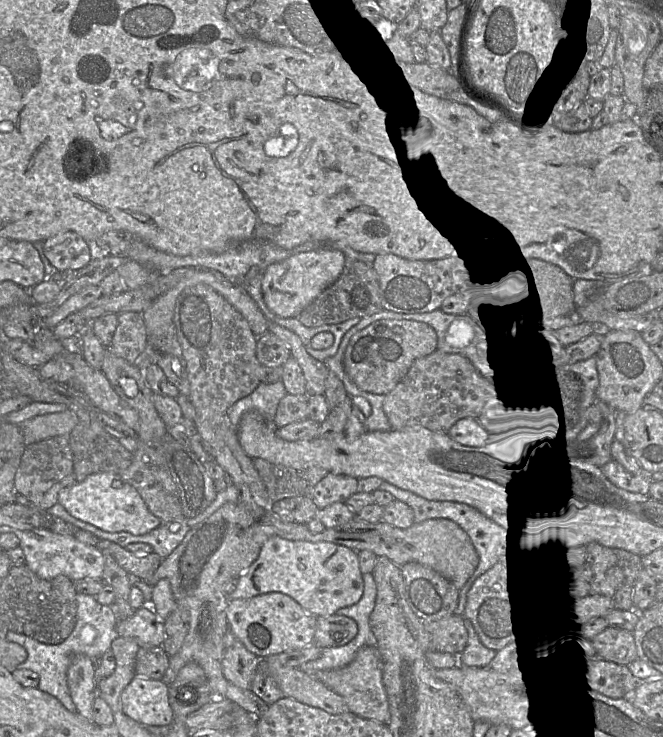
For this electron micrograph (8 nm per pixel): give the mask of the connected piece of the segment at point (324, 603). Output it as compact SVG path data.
M275 535L264 542L257 559L237 577L237 587L227 597L230 601L281 592L315 616L324 617L359 602L363 590L357 551L332 542L288 540Z

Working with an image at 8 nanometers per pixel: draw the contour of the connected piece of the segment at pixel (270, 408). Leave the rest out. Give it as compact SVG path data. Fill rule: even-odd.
M281 381L260 383L250 395L238 400L228 408L227 417L235 429L242 416L249 411L256 411L266 421L273 423L278 404L287 394L288 392Z

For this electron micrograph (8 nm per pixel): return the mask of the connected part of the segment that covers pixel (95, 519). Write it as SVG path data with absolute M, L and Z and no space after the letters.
M116 472L93 473L63 488L59 491L58 503L73 517L106 532L125 531L143 535L161 524L161 520L149 511L137 490Z

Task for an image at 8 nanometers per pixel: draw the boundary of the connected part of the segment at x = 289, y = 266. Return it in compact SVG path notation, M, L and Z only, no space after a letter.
M332 245L291 253L285 260L269 265L263 270L261 289L267 307L282 318L298 318L327 287L341 275L345 265L343 252Z

